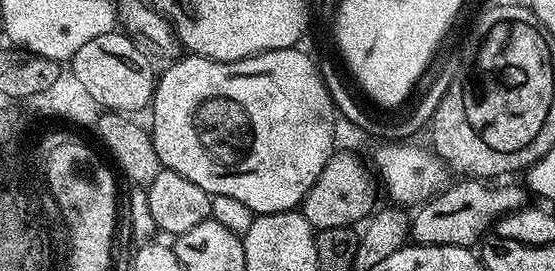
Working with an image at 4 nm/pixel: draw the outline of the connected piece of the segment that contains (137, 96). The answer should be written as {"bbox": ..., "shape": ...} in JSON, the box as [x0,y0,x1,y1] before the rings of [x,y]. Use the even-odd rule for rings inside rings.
{"bbox":[69,30,157,114],"shape":[[[114,30],[87,42],[77,50],[69,61],[69,68],[89,90],[90,97],[97,100],[100,109],[120,114],[139,114],[135,112],[142,108],[144,111],[150,105],[157,83],[157,68],[155,72],[146,54],[148,55],[130,35]]]}

